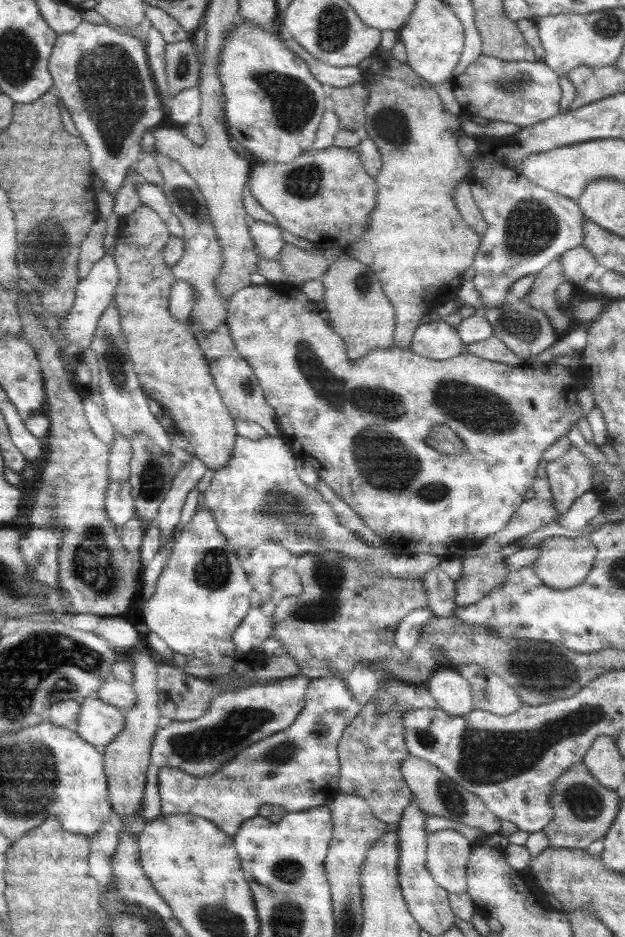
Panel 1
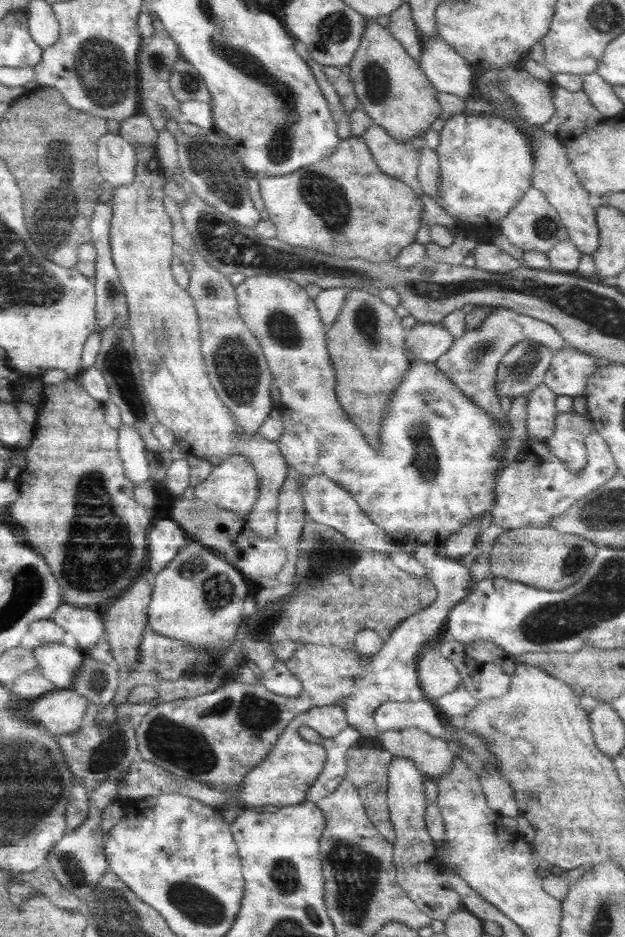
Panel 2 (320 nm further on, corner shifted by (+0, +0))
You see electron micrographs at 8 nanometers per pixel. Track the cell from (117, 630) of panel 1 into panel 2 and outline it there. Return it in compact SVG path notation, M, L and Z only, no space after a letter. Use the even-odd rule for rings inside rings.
M63 602L50 619L72 634L82 651L88 650L98 640L106 638L103 618L100 618L98 612L76 608Z

